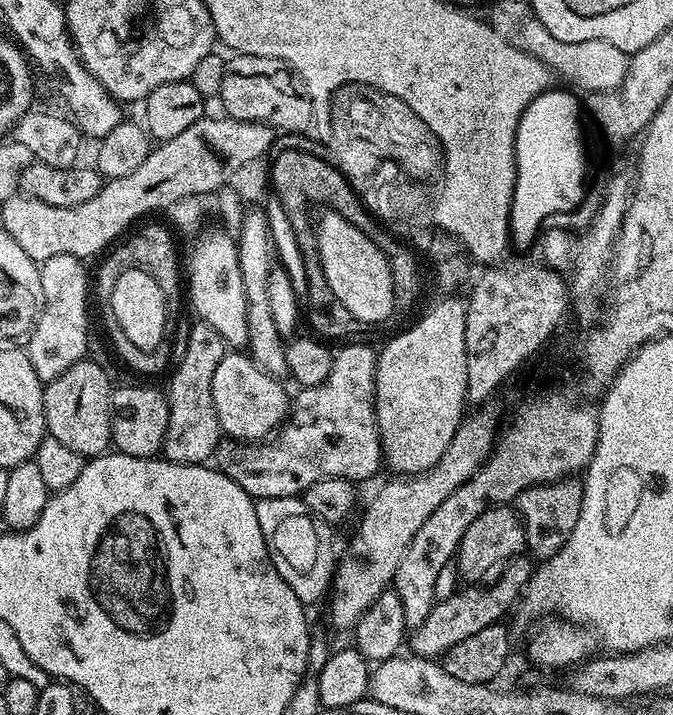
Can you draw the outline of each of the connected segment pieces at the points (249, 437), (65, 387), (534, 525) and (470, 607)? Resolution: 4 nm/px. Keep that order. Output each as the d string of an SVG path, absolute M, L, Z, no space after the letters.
M225 351L210 385L221 433L237 442L260 442L271 437L290 411L290 396L284 393L282 385L279 379L263 372L243 351Z
M90 359L79 360L70 370L58 374L58 378L47 381L44 390L44 426L47 435L53 436L62 446L67 446L80 456L91 458L103 456L112 444L112 390L113 381L108 379L105 365L95 364Z
M565 478L555 480L552 484L530 486L522 490L522 494L516 496L514 507L520 520L524 523L524 543L527 551L537 561L548 560L554 554L558 554L562 546L566 546L570 534L574 534L578 514L582 514L583 497L583 483L576 478Z
M527 555L513 556L507 564L503 565L502 571L495 577L497 580L493 584L464 586L445 601L436 601L426 622L422 622L422 626L411 629L411 651L425 658L440 658L445 652L458 646L458 642L470 638L470 634L478 634L478 630L486 630L486 626L501 623L505 619L504 615L511 610L512 603L519 596L521 599L522 593L527 589L528 581L532 578L533 571L533 561Z

